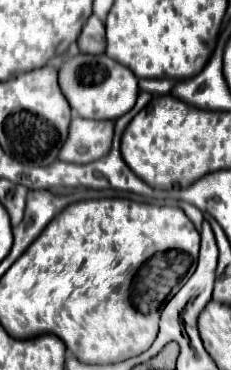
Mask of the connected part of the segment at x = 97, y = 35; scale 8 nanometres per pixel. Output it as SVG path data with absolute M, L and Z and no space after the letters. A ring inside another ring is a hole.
M91 16L83 26L83 32L77 40L81 54L103 54L105 52L105 24Z

